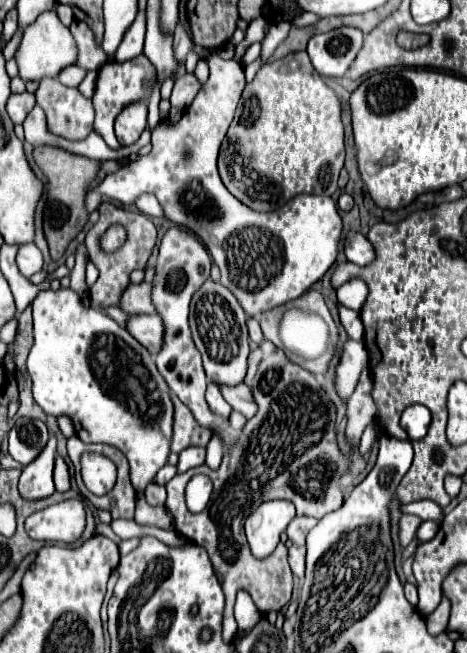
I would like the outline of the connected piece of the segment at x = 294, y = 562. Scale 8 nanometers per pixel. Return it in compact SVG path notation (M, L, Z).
M291 546L289 548L289 566L297 578L303 578L305 572L305 548Z

